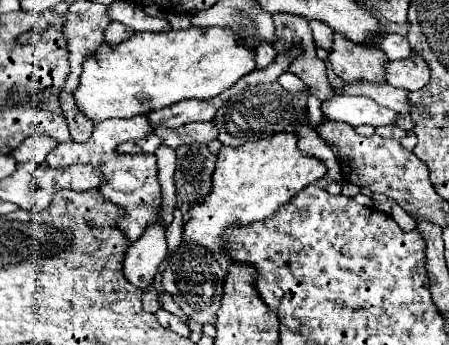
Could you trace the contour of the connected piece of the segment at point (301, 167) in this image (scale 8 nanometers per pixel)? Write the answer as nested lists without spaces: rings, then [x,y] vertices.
[[[274,134],[272,138],[246,142],[238,148],[222,146],[218,152],[214,174],[212,174],[212,188],[206,194],[206,198],[200,198],[198,202],[192,204],[190,220],[186,220],[186,224],[182,226],[182,238],[186,242],[208,248],[212,254],[226,254],[224,234],[226,234],[228,226],[248,226],[250,222],[266,220],[280,206],[288,204],[296,192],[304,190],[308,184],[314,184],[316,180],[320,180],[326,174],[326,166],[318,158],[302,154],[298,150],[296,142],[298,142],[298,138],[294,134]]]

